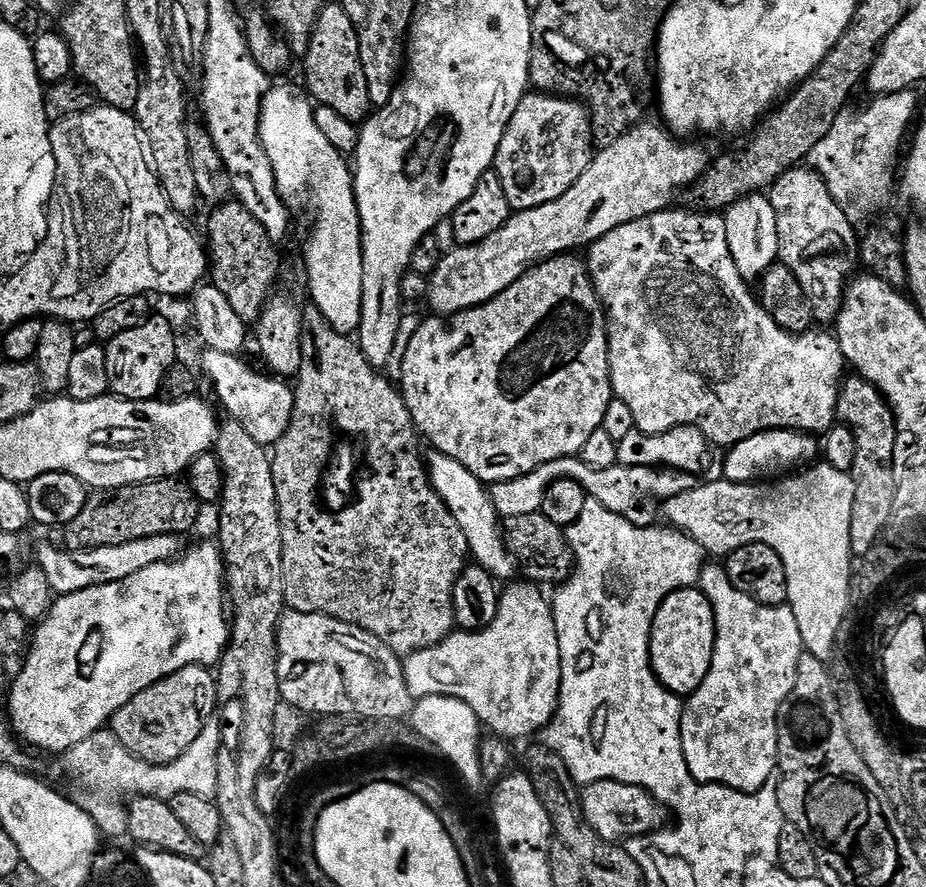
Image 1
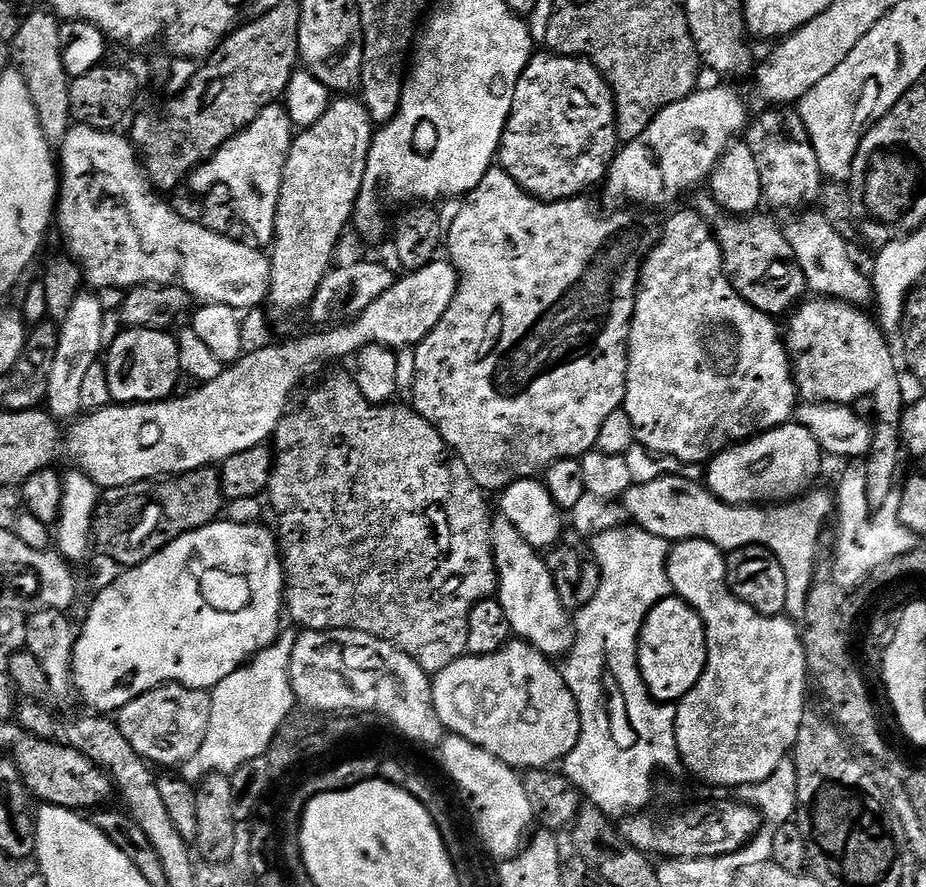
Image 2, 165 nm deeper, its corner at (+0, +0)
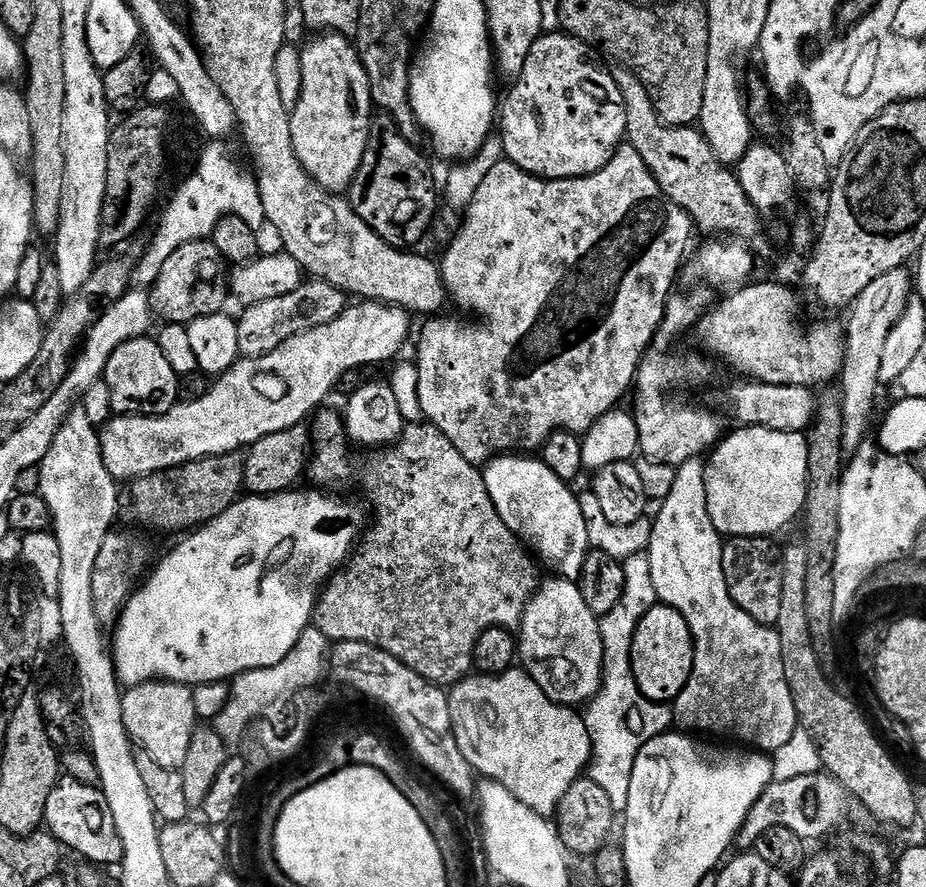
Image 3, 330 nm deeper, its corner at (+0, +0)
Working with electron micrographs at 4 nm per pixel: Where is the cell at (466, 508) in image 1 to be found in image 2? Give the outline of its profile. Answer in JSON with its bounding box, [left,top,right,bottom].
[492,518,576,658]

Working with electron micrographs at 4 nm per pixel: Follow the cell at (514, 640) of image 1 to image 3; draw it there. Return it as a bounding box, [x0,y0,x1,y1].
[448,666,592,819]

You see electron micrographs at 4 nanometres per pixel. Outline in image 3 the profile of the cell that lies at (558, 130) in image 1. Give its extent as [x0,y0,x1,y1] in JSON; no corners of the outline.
[498,30,626,180]

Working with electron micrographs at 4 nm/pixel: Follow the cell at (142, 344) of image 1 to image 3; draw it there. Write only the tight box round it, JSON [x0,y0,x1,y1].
[103,336,181,416]

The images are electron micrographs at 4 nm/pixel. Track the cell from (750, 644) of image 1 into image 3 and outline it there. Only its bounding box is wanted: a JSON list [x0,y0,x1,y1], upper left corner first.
[646,459,798,754]

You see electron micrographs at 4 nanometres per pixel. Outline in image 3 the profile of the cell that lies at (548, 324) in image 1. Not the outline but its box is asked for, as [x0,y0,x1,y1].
[414,142,694,466]

